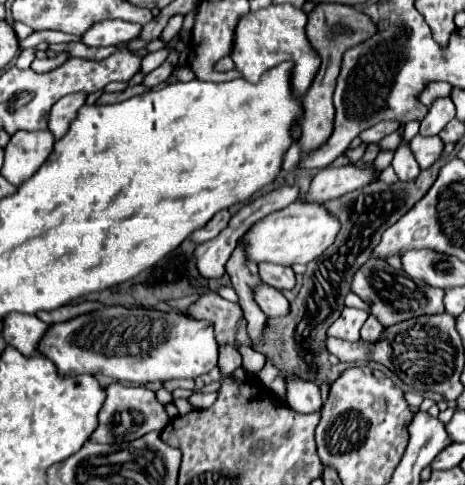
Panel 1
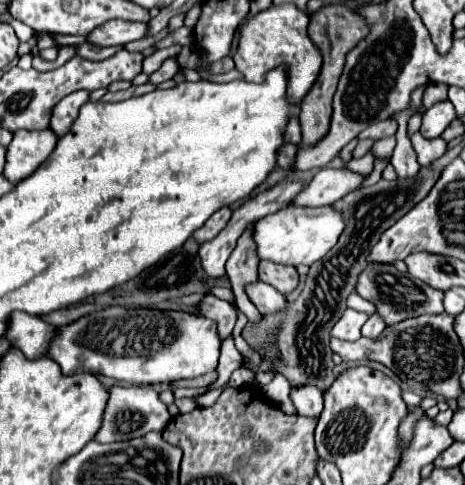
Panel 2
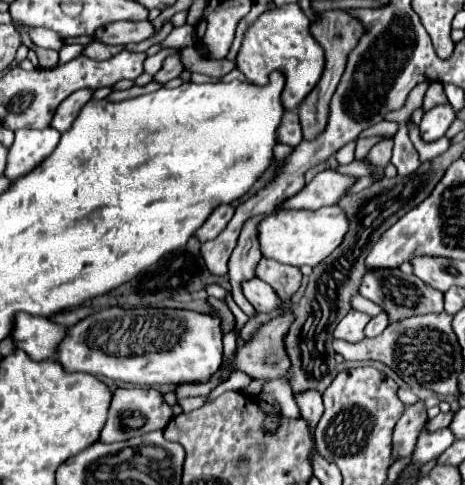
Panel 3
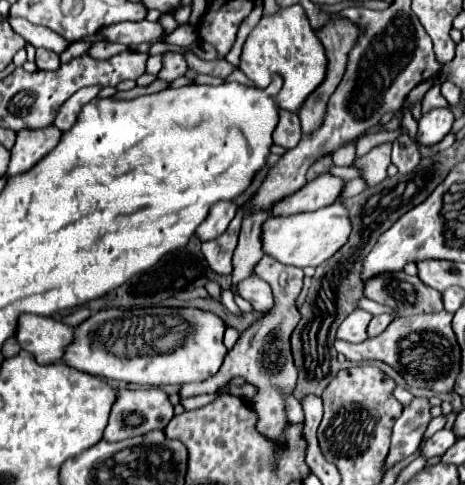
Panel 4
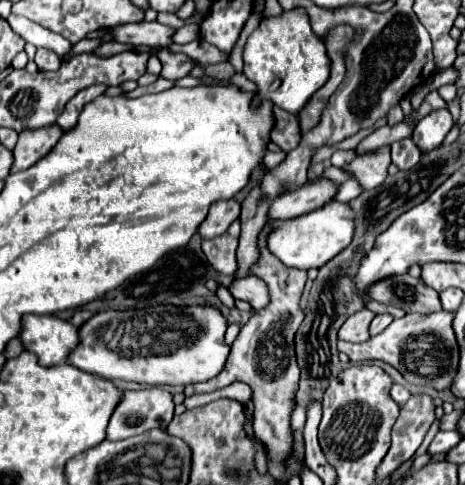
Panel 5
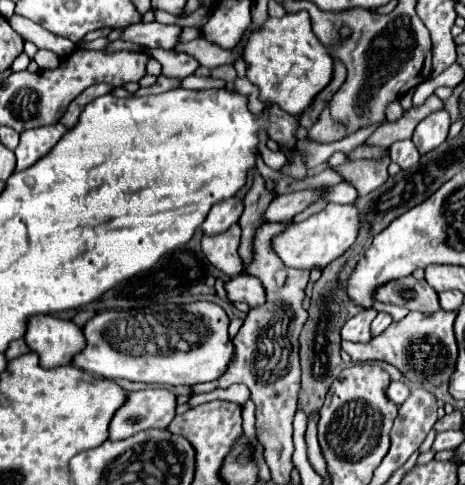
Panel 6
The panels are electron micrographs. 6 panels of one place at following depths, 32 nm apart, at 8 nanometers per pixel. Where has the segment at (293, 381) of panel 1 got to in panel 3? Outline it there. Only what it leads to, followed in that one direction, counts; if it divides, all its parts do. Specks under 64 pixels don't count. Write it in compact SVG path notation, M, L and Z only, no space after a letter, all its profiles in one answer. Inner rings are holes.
M310 388L310 390L304 390L304 392L294 394L294 400L296 400L298 408L300 408L302 418L306 418L306 420L312 424L312 430L314 430L314 426L318 424L322 412L324 412L324 406L322 406L322 394Z

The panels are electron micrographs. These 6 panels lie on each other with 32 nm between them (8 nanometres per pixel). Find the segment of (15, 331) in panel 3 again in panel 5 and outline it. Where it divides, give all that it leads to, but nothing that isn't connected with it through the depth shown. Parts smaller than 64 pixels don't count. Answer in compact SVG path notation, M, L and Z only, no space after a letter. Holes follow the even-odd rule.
M24 316L18 338L22 340L22 344L28 352L34 352L38 356L40 364L56 366L56 364L66 362L68 352L78 344L78 328L56 316Z

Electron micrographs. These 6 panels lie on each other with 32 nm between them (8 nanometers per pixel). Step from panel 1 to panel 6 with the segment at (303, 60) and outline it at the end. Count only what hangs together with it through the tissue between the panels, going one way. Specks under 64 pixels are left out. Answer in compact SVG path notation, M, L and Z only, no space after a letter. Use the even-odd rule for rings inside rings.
M304 10L284 14L282 18L268 18L260 30L250 34L244 46L244 62L246 62L246 78L260 88L260 100L274 102L292 116L300 116L300 112L304 112L304 108L312 102L316 92L320 92L320 88L328 84L334 64L330 54L326 52L326 46L314 36L310 26L310 16Z

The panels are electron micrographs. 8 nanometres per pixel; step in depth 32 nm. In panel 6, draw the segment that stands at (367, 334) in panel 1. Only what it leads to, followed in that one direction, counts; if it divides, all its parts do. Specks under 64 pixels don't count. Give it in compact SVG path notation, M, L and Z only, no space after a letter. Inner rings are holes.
M380 312L380 314L372 320L372 328L370 328L372 336L382 334L390 324L392 324L392 316L390 316L390 314L386 314L386 312Z

